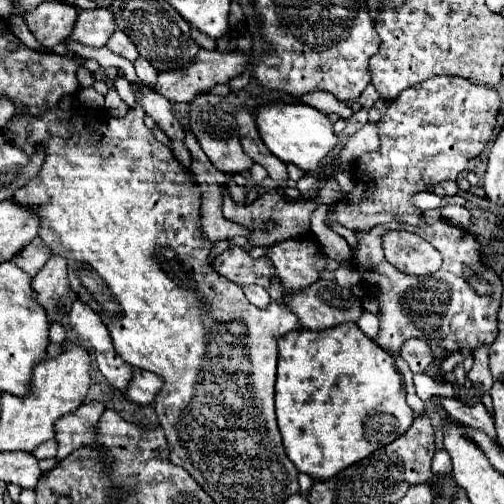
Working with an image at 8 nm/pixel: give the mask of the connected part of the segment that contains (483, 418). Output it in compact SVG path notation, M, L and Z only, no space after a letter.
M437 397L437 403L441 405L441 409L445 409L445 413L463 423L463 425L469 425L473 429L479 429L479 431L485 431L489 437L495 439L495 425L493 425L493 417L485 411L483 403L475 403L471 407L463 405L461 401L457 399L447 399L447 397Z

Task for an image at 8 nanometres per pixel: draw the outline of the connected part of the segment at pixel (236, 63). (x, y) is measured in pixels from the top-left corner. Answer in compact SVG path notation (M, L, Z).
M201 49L197 53L197 59L193 59L193 63L189 63L189 67L183 67L181 71L163 71L163 73L159 73L155 89L157 89L157 93L167 97L169 101L189 103L189 99L193 99L193 95L199 95L201 91L209 91L213 85L229 83L239 73L243 73L245 67L247 67L247 57L243 53L239 53L239 51L219 53L219 51Z

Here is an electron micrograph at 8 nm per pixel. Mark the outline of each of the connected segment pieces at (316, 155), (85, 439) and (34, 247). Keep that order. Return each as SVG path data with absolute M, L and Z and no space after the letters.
M263 103L255 109L255 121L269 151L283 163L297 165L303 173L317 169L339 143L329 117L303 103Z
M97 401L83 403L77 411L63 415L57 421L57 427L55 427L55 441L59 445L57 461L65 459L71 451L79 447L97 447L95 425L103 411L105 407Z
M35 237L33 241L29 241L27 247L23 247L23 251L19 251L13 257L13 263L19 265L29 275L35 275L47 259L49 259L49 251L45 249L45 243L39 237Z

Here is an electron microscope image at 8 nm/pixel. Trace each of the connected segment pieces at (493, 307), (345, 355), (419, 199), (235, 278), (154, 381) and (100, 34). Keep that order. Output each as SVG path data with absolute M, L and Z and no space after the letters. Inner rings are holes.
M439 219L433 225L423 223L421 227L411 227L399 221L391 221L385 225L377 225L369 233L359 233L359 249L353 251L353 261L363 277L363 283L379 293L379 321L381 329L377 335L377 343L383 345L385 349L399 351L401 343L405 343L411 337L427 341L433 349L433 371L425 371L429 377L439 379L443 377L441 363L445 357L453 355L455 351L469 349L475 351L483 345L491 345L493 339L497 337L497 311L501 307L501 279L495 271L489 271L481 263L481 253L479 253L479 243L477 239L467 231L461 229L445 219ZM389 231L411 231L429 241L441 255L443 255L443 265L437 273L425 275L425 277L411 277L401 271L397 271L383 255L383 235ZM469 265L473 267L483 279L487 279L493 287L493 295L481 297L477 295L471 285L461 277L463 267Z
M355 323L323 331L291 331L279 339L275 409L287 457L299 473L309 475L313 481L331 479L345 467L389 445L411 427L415 417L405 403L403 375L395 367L393 355L367 339Z
M417 193L415 197L411 197L415 203L417 203L417 207L421 207L423 211L425 209L437 209L437 207L441 207L441 203L437 201L437 195L433 195L433 193Z
M231 247L227 251L223 251L215 261L213 261L213 269L227 277L229 281L237 283L237 285L261 285L261 287L269 287L271 275L275 273L275 267L271 263L269 257L259 257L259 259L251 259L249 253L245 253L239 247Z
M133 369L133 379L127 395L139 405L151 405L157 391L161 391L161 377L143 369Z
M111 9L79 11L69 41L89 45L89 47L103 47L107 45L113 31L115 31L115 21Z

